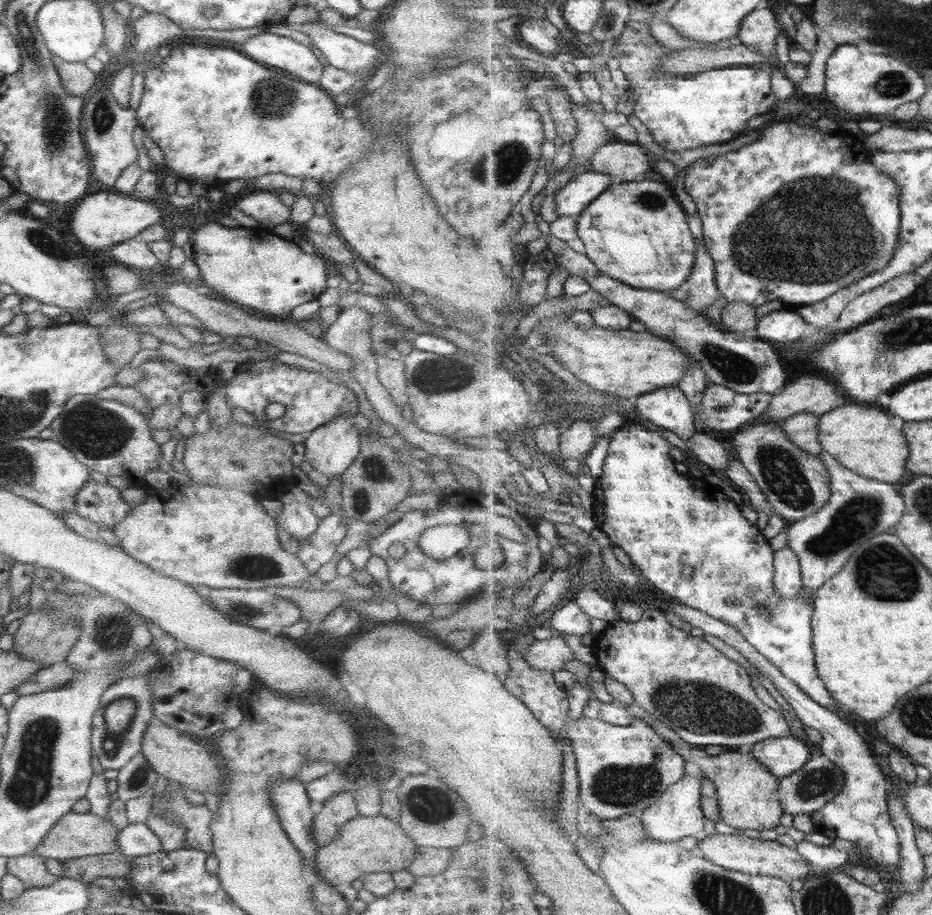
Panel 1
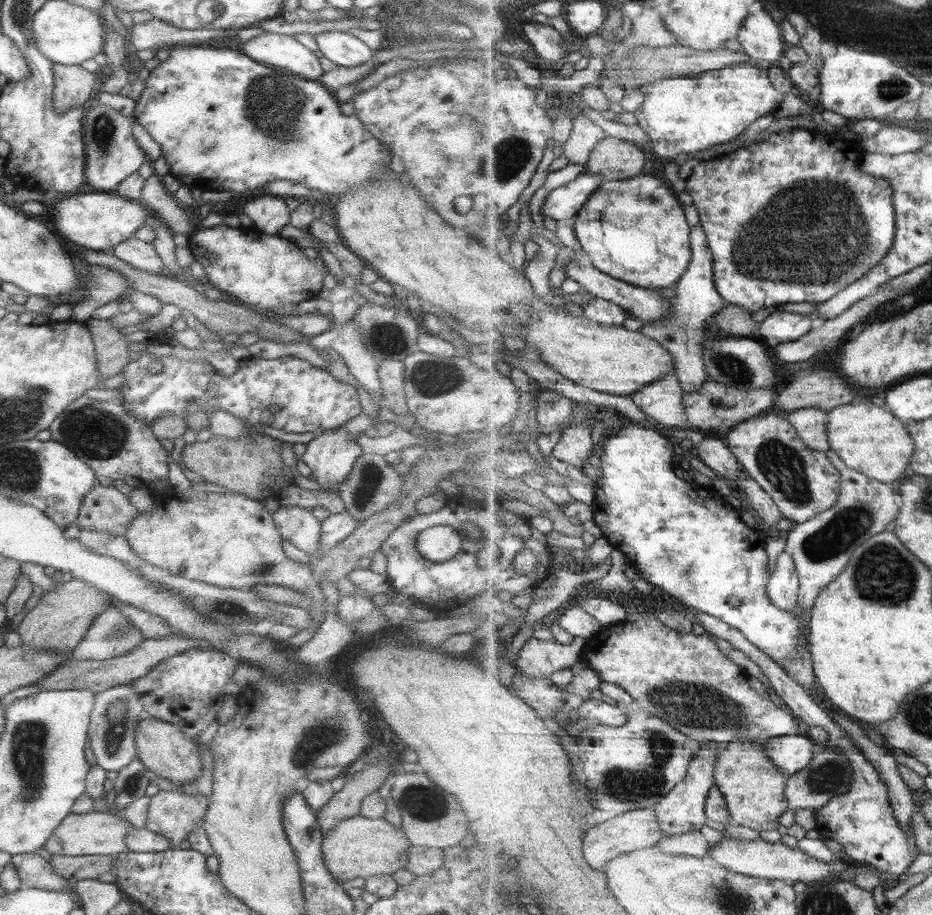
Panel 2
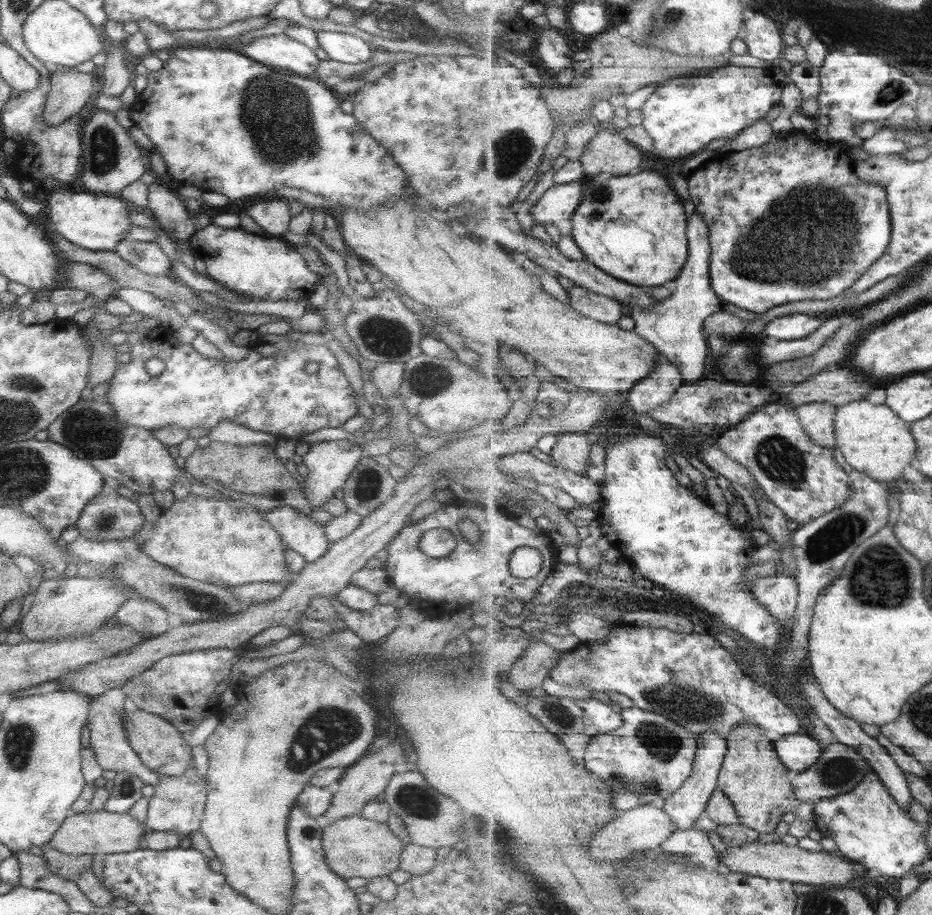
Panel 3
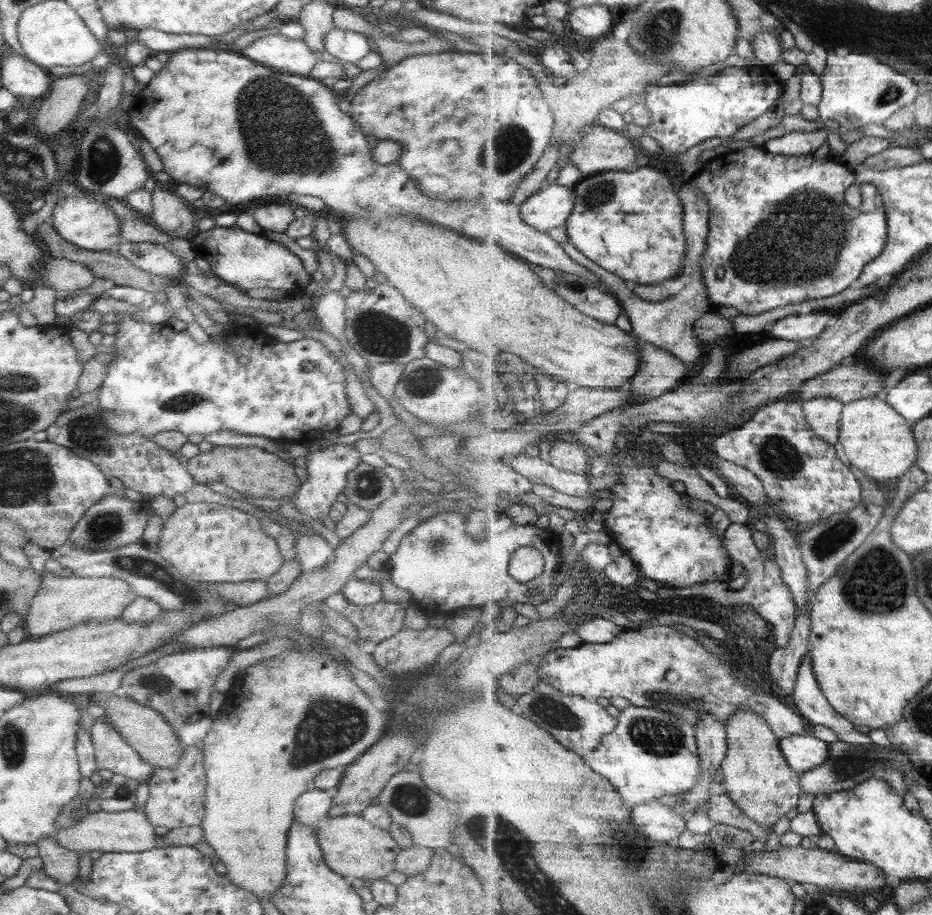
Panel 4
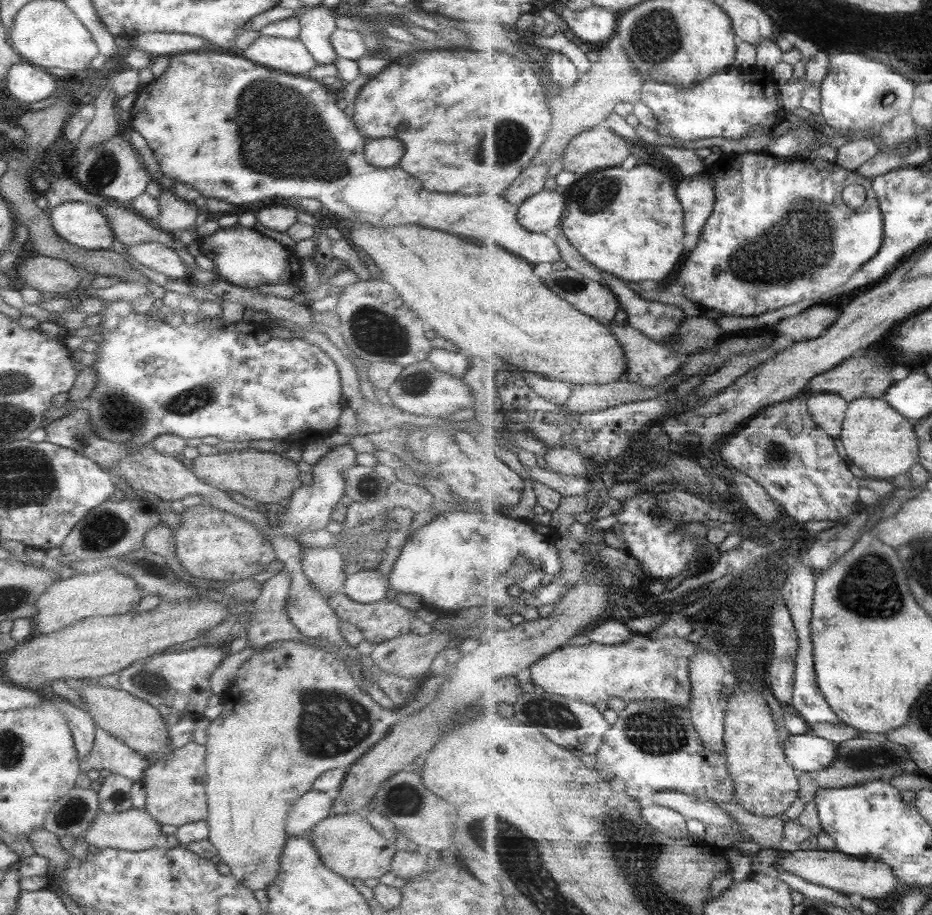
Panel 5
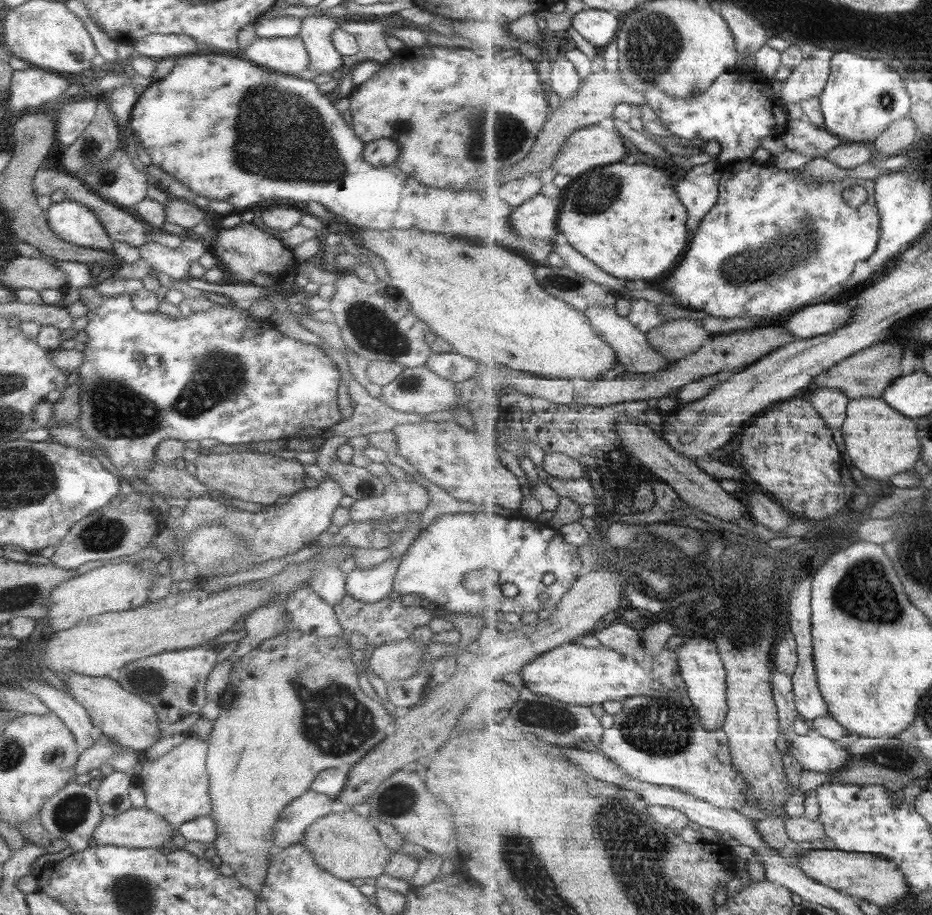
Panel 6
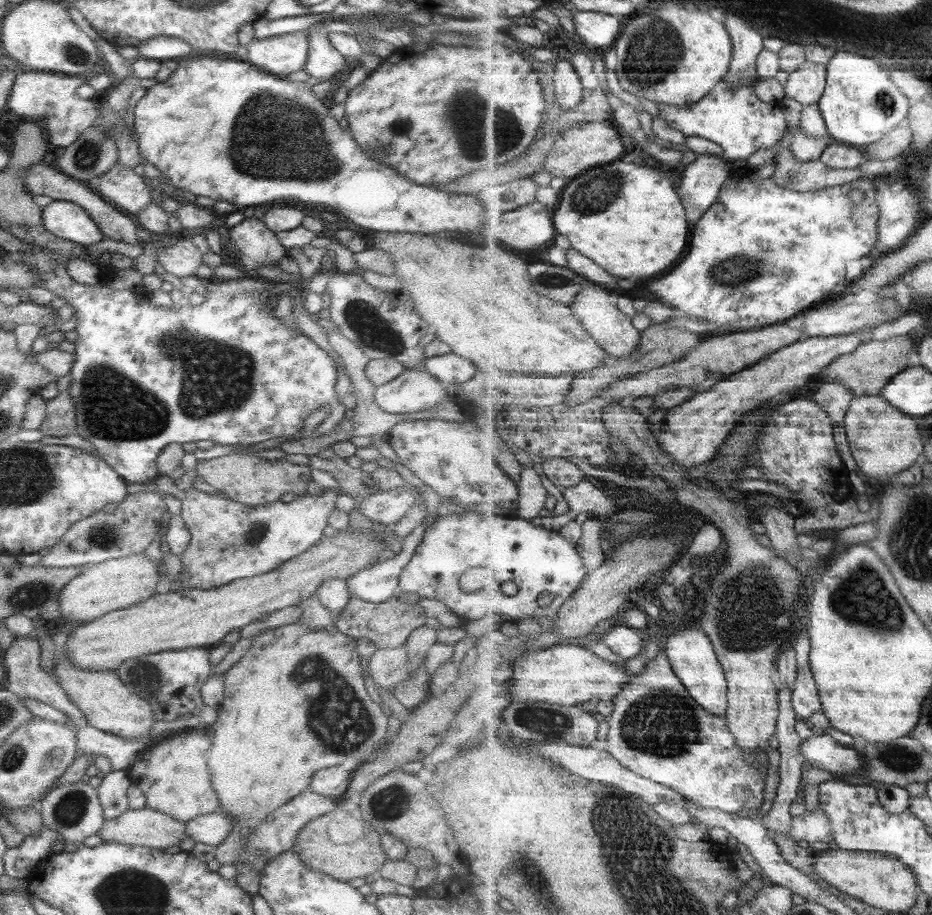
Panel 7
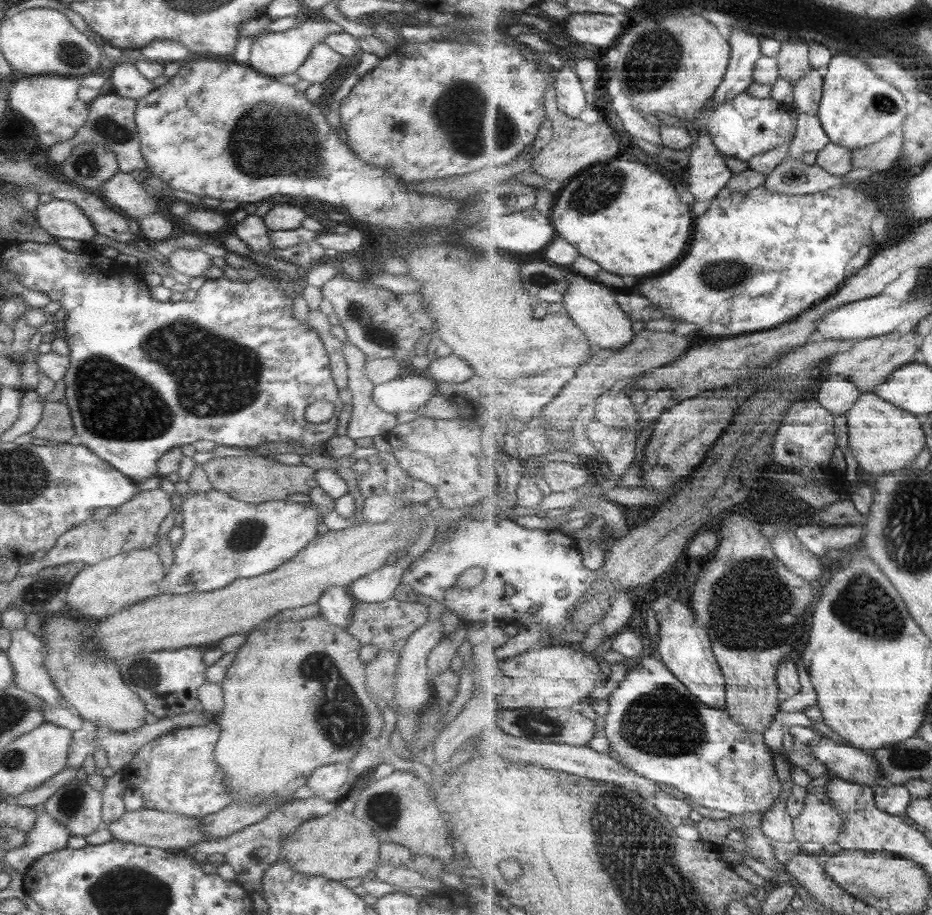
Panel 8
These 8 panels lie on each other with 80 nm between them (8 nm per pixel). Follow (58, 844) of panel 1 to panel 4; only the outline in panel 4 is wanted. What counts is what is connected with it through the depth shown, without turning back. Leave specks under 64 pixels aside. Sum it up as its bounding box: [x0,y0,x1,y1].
[54,809,157,853]

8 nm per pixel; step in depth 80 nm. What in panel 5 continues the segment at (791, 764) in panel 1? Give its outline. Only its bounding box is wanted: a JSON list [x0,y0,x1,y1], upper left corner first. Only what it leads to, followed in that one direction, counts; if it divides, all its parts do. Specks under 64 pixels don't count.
[783,735,839,773]

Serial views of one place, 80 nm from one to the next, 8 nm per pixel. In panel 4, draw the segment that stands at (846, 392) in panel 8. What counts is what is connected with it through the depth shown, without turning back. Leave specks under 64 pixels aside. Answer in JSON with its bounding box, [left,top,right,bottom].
[803,398,844,445]

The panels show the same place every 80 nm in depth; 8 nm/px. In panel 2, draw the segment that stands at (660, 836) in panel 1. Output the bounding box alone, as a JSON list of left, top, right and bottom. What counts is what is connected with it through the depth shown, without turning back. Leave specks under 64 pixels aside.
[653,741,724,836]

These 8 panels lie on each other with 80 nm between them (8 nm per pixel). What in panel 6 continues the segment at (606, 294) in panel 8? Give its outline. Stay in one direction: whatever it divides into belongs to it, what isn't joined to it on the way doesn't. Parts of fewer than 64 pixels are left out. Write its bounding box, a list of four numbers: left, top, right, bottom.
[584,304,673,375]

